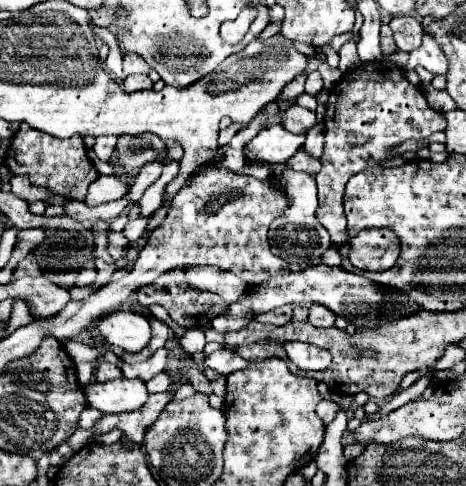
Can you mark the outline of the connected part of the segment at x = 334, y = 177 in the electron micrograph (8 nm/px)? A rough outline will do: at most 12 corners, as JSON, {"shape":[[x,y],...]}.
{"shape":[[376,61],[329,94],[317,218],[349,240],[347,180],[445,130],[423,90]]}

